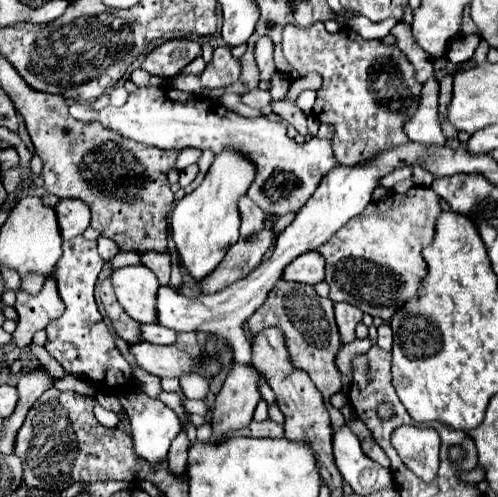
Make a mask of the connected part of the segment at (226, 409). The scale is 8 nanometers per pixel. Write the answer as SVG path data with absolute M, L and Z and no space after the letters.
M233 364L231 374L223 382L211 412L213 434L211 440L223 440L229 432L247 426L253 418L255 406L261 400L261 376L253 366Z

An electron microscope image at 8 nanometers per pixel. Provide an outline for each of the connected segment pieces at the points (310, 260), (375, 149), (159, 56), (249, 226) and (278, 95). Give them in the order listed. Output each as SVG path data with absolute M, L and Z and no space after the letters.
M305 252L305 256L299 256L289 264L283 272L283 280L289 282L301 282L301 284L319 284L325 280L325 260L319 252Z
M315 22L311 28L287 24L281 46L283 56L301 78L311 72L323 78L313 114L319 122L335 128L333 150L343 166L367 164L381 152L409 142L403 126L417 112L421 84L415 78L413 64L397 46L365 40L349 26L329 34L323 22Z
M191 38L167 40L145 56L141 68L153 76L171 78L179 70L183 70L191 60L195 60L199 54L201 46Z
M247 196L239 200L239 210L241 210L241 236L243 238L251 238L257 232L261 232L261 228L265 228L265 214Z
M273 74L273 78L271 78L271 96L273 96L273 100L281 100L287 94L287 88L289 88L289 80L283 78L281 74Z

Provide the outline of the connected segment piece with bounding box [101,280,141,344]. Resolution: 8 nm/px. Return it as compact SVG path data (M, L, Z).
M103 280L103 284L101 284L101 302L103 302L103 306L105 306L107 318L109 318L111 326L115 328L117 336L123 338L123 340L129 342L129 344L137 342L137 340L139 340L139 332L141 332L141 330L139 330L141 324L135 322L135 320L131 320L131 318L123 312L123 308L117 304L117 298L115 298L115 292L113 292L113 286L111 286L109 280Z

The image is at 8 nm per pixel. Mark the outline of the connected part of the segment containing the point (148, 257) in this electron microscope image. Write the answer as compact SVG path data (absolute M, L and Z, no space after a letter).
M145 252L141 256L143 264L155 272L157 280L161 286L167 286L169 284L169 276L171 276L171 260L167 254L161 254L161 252Z

